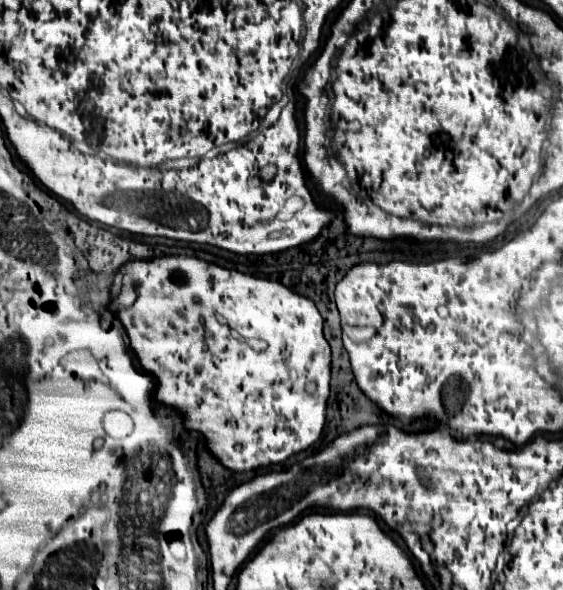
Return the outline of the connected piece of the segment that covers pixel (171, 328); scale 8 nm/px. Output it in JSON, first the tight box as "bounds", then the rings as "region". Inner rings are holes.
{"bounds":[112,256,330,472],"region":[[[162,256],[162,258],[154,258],[150,262],[142,262],[142,260],[130,262],[114,276],[112,294],[120,294],[122,276],[126,272],[134,280],[134,290],[136,290],[138,298],[130,308],[122,308],[118,316],[120,316],[120,322],[124,324],[124,328],[130,336],[132,350],[136,352],[142,368],[158,378],[156,400],[166,404],[166,406],[180,410],[186,418],[186,422],[184,422],[186,428],[204,434],[204,438],[208,440],[210,452],[226,468],[230,468],[234,472],[246,472],[246,470],[254,470],[258,466],[278,464],[278,462],[284,462],[294,452],[306,450],[314,442],[318,442],[322,428],[324,428],[326,400],[328,400],[328,394],[330,394],[330,346],[328,346],[328,342],[324,340],[324,334],[322,334],[322,316],[320,316],[320,312],[318,312],[318,308],[314,306],[312,300],[288,290],[280,282],[254,278],[254,276],[248,276],[248,274],[242,274],[242,272],[236,272],[236,270],[226,270],[226,268],[216,266],[216,264],[208,264],[200,258],[192,258],[192,256]],[[258,340],[266,342],[266,350],[254,348],[254,342],[258,342]]]}

